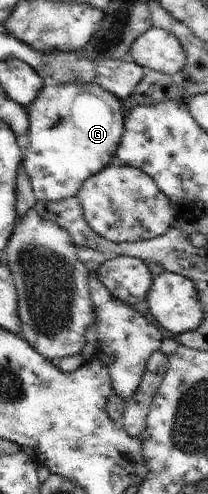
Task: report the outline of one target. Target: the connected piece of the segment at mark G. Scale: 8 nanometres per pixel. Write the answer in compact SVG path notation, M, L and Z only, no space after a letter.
M64 83L64 85L52 85L44 86L42 91L36 97L36 101L28 107L28 121L30 127L28 127L27 135L22 141L23 146L23 160L21 165L24 165L26 169L26 175L30 177L30 183L37 200L46 201L58 201L64 198L75 196L80 187L84 185L84 181L97 173L100 173L102 169L106 169L110 164L116 162L115 153L120 145L120 140L122 139L122 134L124 133L124 118L125 111L123 110L122 101L117 97L114 97L110 91L105 91L96 85L96 83Z

